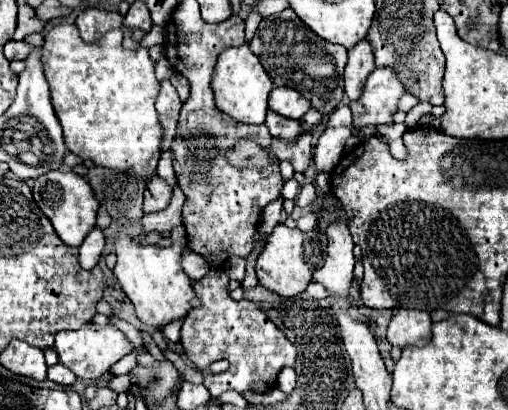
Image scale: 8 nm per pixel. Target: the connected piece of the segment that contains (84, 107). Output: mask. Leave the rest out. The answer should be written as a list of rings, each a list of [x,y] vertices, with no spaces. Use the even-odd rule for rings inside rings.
[[[60,22],[44,36],[42,62],[44,76],[50,86],[50,100],[64,130],[64,142],[68,150],[82,160],[92,160],[96,166],[112,170],[132,170],[142,178],[154,176],[156,164],[160,160],[162,126],[154,108],[160,84],[154,76],[154,62],[150,60],[148,50],[122,48],[122,30],[110,30],[96,42],[84,42],[74,24]]]

